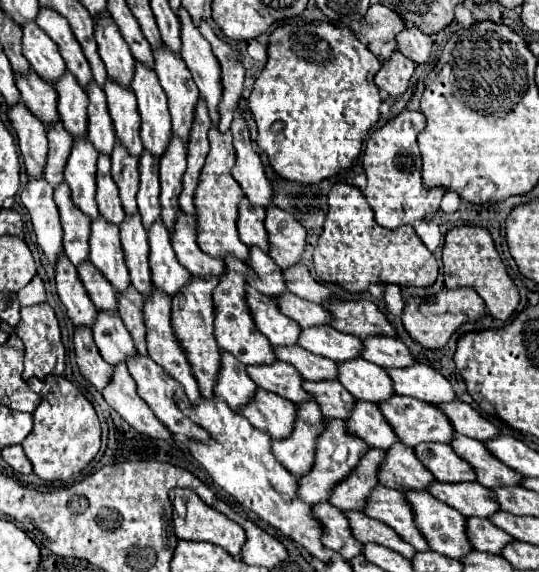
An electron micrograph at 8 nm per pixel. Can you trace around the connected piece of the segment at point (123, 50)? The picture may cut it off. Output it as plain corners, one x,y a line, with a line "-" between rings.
110,17
108,21
100,21
100,25
96,25
96,41
98,41
98,53
106,65
108,77
118,85
130,89
134,79
136,59
132,57
126,41
120,37
118,25

